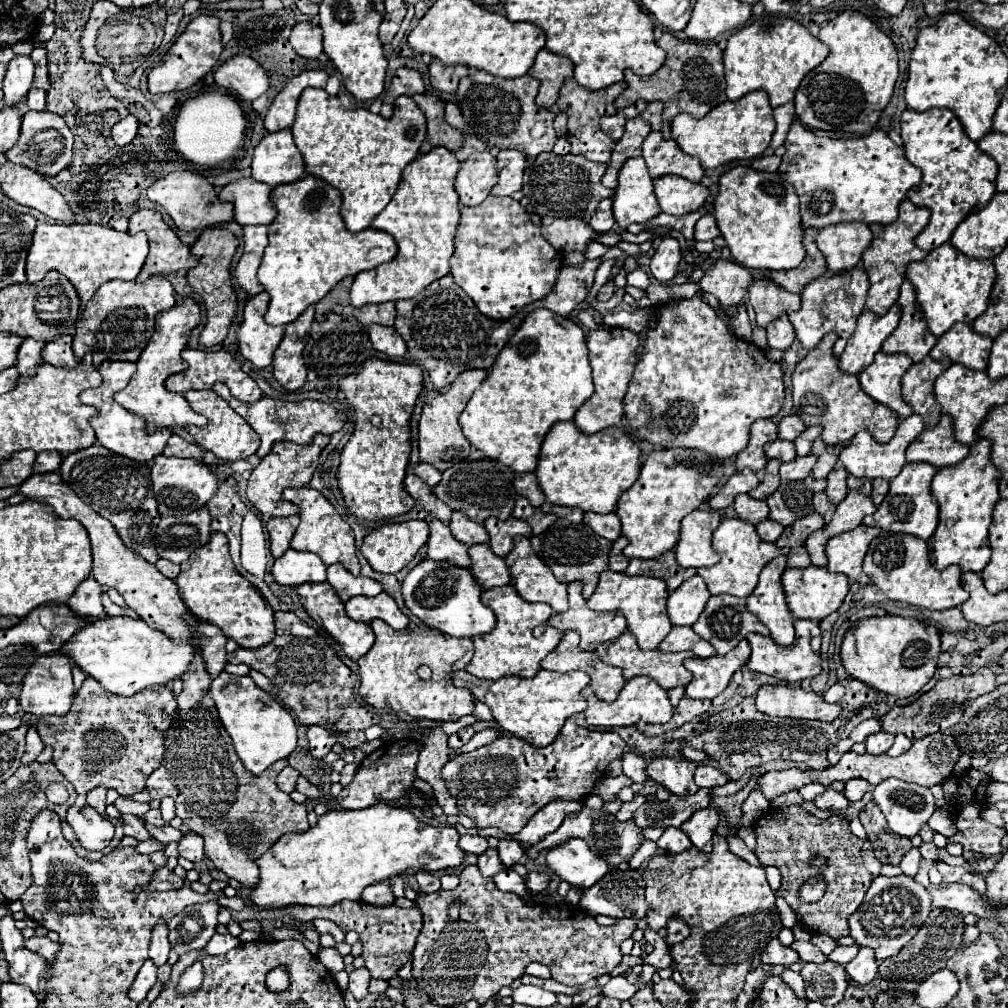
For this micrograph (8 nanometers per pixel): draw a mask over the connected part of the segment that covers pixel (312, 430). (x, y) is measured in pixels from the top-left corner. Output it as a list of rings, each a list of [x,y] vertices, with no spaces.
[[[217,382],[213,386],[213,390],[239,414],[245,418],[245,422],[259,434],[261,438],[261,446],[257,450],[257,456],[267,456],[271,446],[275,442],[281,442],[281,440],[289,440],[289,442],[295,442],[295,444],[311,444],[313,438],[317,434],[335,434],[337,430],[343,428],[345,424],[345,416],[339,414],[331,404],[325,404],[325,402],[319,402],[319,400],[303,400],[303,402],[283,402],[283,400],[273,400],[273,398],[261,398],[257,400],[255,404],[249,404],[249,402],[239,402],[237,398],[231,396],[229,388],[221,382]]]

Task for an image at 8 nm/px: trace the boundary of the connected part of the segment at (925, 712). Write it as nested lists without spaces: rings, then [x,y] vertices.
[[[979,668],[971,676],[951,676],[947,680],[939,680],[927,694],[919,696],[915,702],[907,706],[893,706],[883,718],[881,728],[891,734],[905,734],[909,740],[919,740],[927,734],[943,732],[959,722],[963,716],[963,702],[969,700],[969,694],[987,694],[995,690],[995,674],[989,668]]]

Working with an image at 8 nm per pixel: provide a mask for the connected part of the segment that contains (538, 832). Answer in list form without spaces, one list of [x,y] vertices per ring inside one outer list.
[[[553,800],[553,802],[549,802],[543,810],[539,810],[519,834],[508,834],[494,827],[464,830],[464,827],[459,824],[455,815],[448,816],[448,826],[457,828],[461,835],[475,834],[484,838],[495,837],[498,840],[514,839],[519,842],[537,844],[537,842],[541,842],[547,834],[555,832],[555,830],[559,828],[559,822],[563,822],[563,818],[565,818],[569,812],[579,812],[581,808],[583,808],[583,802],[575,802],[575,800]]]

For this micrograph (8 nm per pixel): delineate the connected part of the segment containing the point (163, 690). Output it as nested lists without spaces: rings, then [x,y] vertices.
[[[87,678],[75,696],[75,702],[63,718],[43,716],[37,732],[45,746],[53,748],[53,764],[75,786],[77,794],[103,786],[115,788],[121,796],[141,792],[145,780],[161,766],[163,738],[177,710],[175,696],[169,686],[151,686],[131,698],[109,694],[103,686]]]

